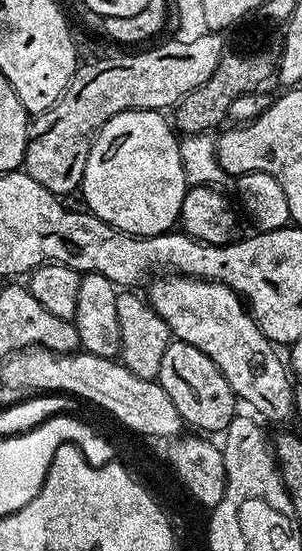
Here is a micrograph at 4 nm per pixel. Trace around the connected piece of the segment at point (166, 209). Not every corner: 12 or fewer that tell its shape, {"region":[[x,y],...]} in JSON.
{"region":[[155,109],[96,134],[79,192],[131,237],[169,232],[189,188]]}

